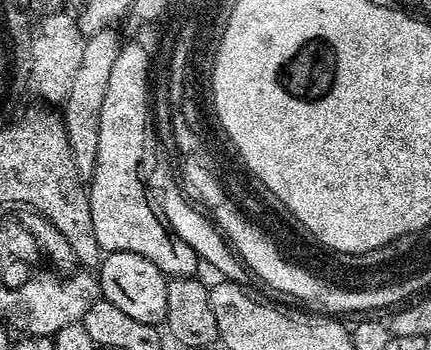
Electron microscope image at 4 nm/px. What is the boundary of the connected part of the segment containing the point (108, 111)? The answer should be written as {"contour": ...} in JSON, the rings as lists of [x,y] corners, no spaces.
{"contour":[[[105,98],[101,104],[101,132],[97,132],[97,164],[89,179],[97,244],[105,252],[133,252],[150,262],[155,258],[155,240],[161,238],[161,228],[145,206],[135,168],[152,122],[152,100],[121,98],[119,102],[119,98]]]}

